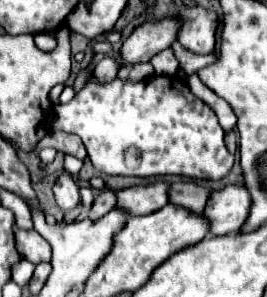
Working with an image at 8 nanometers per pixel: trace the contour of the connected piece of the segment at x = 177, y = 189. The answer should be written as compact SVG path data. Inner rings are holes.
M177 182L177 184L171 184L171 190L169 190L169 200L173 204L189 208L191 212L203 212L209 196L211 196L209 188L203 188L193 182Z

